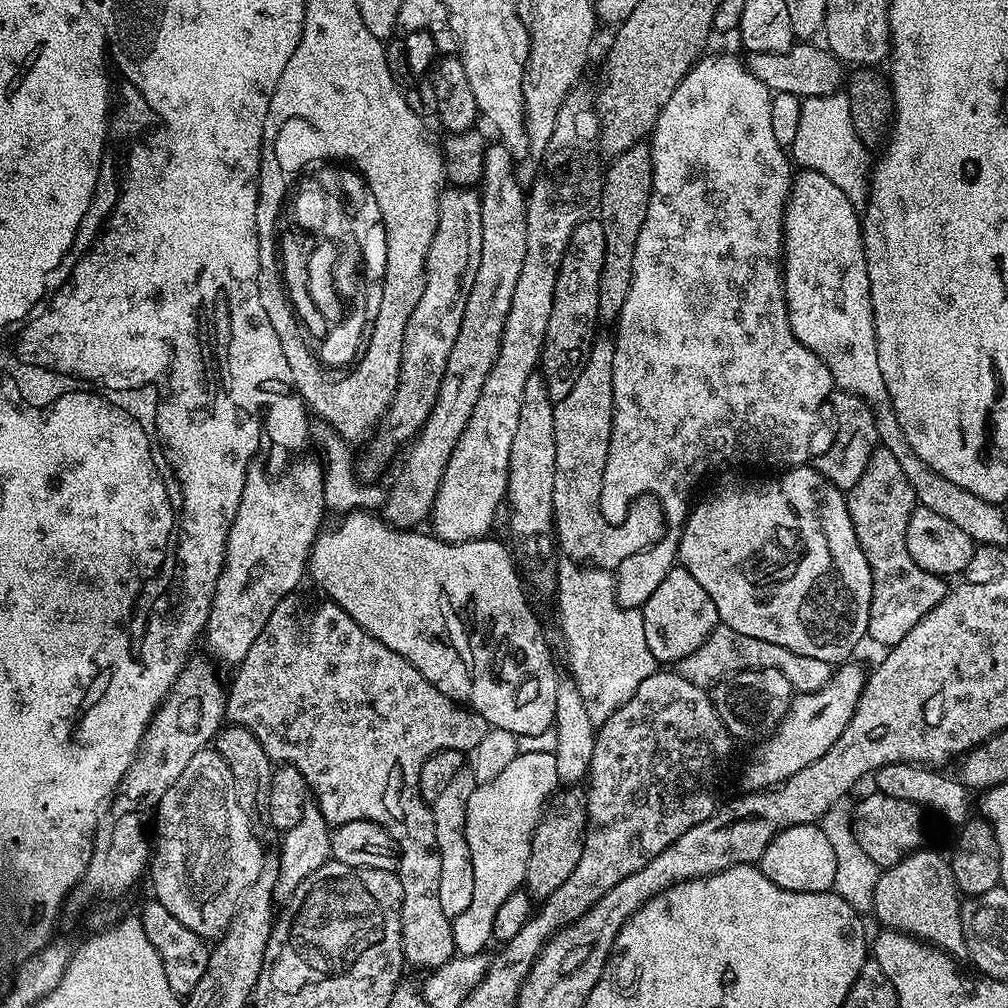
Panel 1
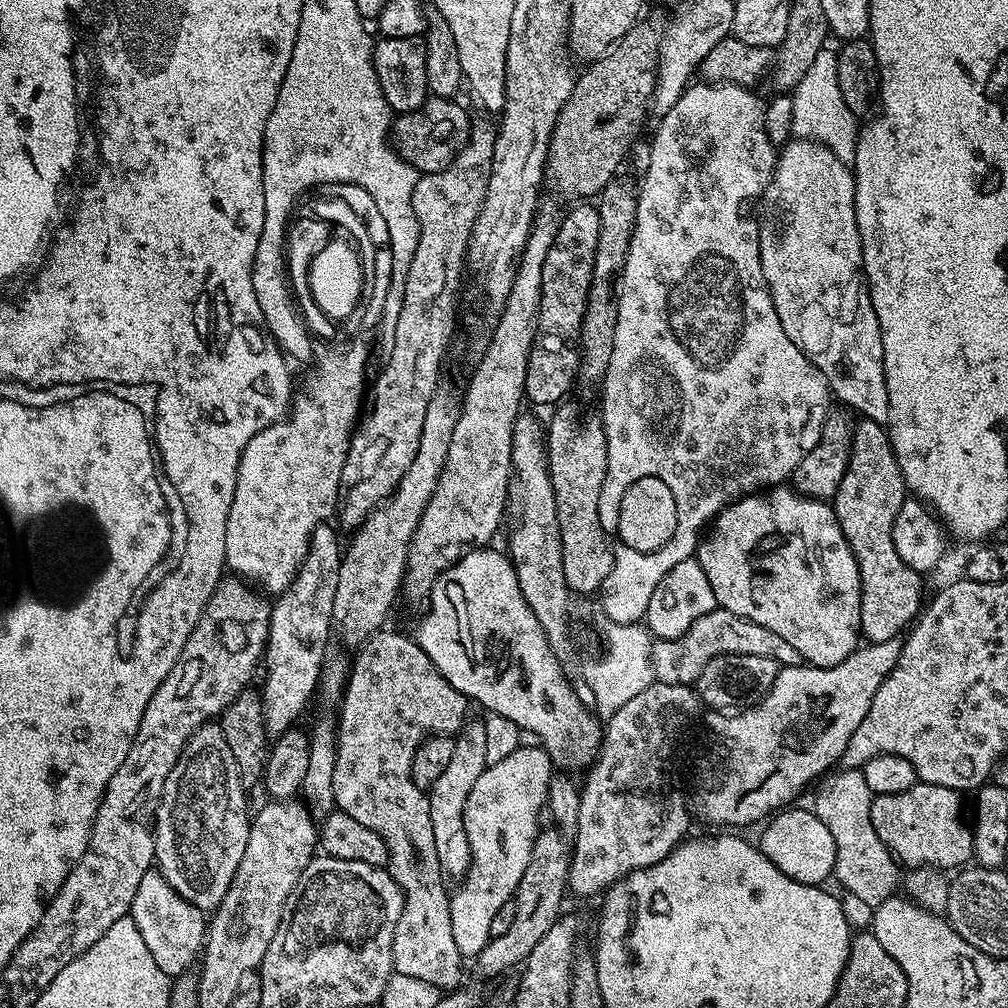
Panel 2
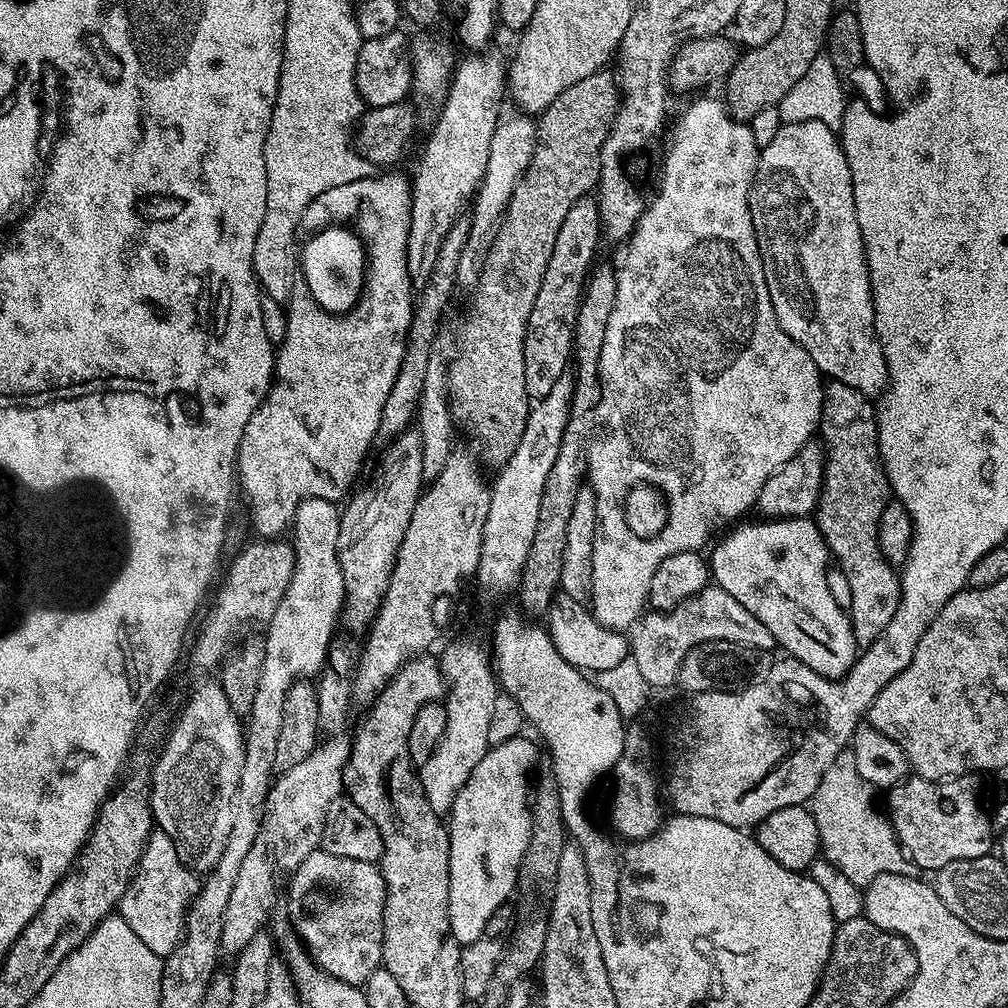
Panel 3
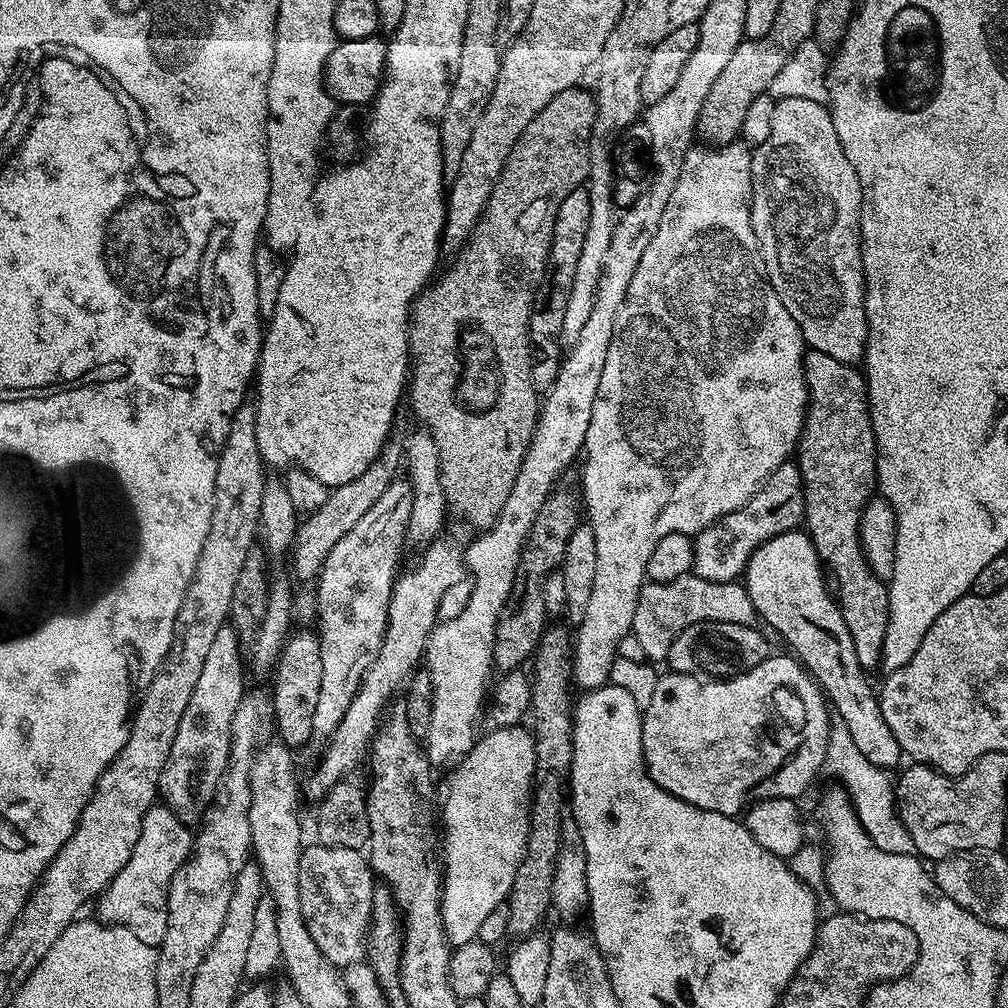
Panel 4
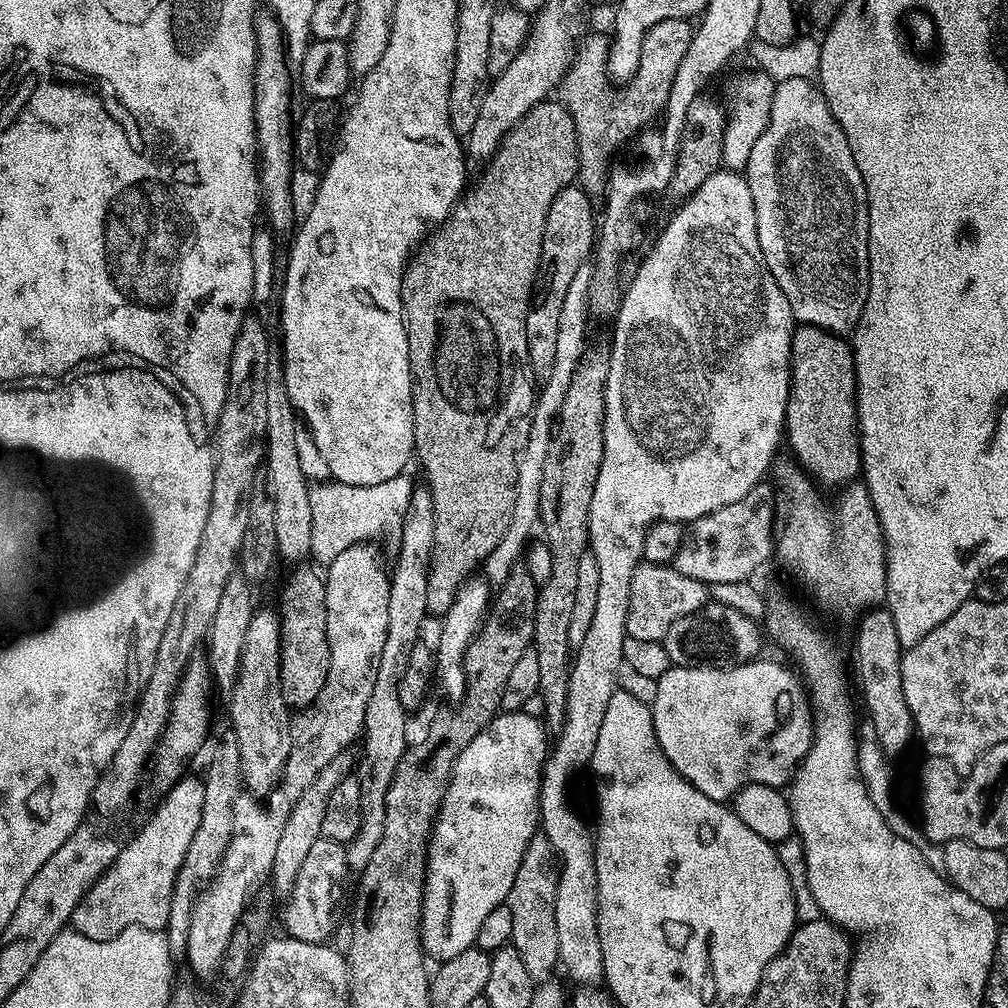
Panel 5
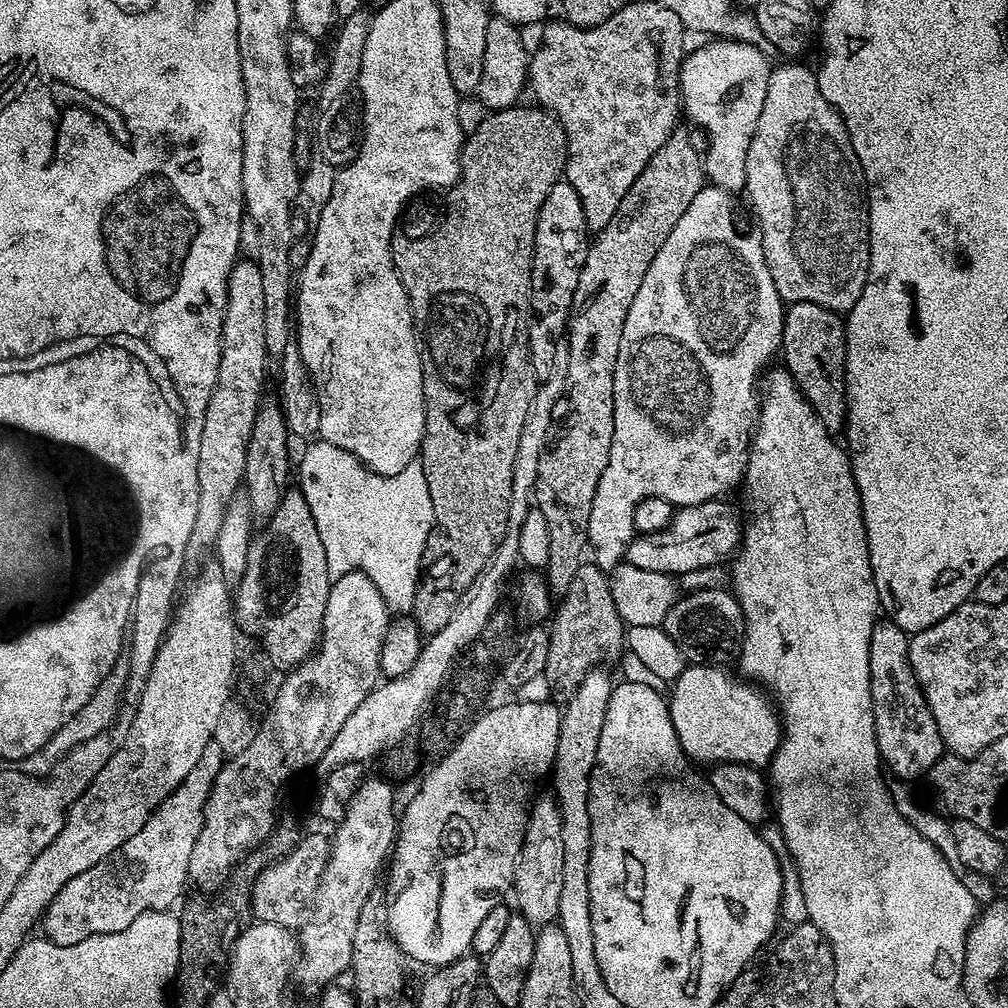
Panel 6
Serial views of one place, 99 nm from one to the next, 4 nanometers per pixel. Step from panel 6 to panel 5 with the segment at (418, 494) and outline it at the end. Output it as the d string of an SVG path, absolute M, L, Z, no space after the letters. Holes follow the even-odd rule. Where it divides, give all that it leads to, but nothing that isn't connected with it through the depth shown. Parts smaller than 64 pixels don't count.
M408 474L390 478L386 482L378 482L378 486L350 486L335 482L316 482L310 488L310 514L312 515L312 550L311 559L316 559L321 566L332 563L334 557L342 554L349 544L363 544L375 541L375 536L383 532L395 533L404 522L404 515L410 506L414 481Z

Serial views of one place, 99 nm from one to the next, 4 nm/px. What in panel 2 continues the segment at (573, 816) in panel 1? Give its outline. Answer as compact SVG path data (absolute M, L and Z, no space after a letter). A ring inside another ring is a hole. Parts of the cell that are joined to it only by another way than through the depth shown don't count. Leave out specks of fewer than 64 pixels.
M552 826L537 832L534 850L530 850L530 862L522 873L522 882L518 882L516 887L514 923L510 930L506 930L506 934L493 936L487 946L474 957L474 964L482 975L498 976L510 971L515 964L515 968L523 965L530 950L534 950L534 946L538 946L539 940L546 935L546 930L550 930L550 926L554 926L554 922L560 919L560 907L568 892L569 859L570 844L561 832Z

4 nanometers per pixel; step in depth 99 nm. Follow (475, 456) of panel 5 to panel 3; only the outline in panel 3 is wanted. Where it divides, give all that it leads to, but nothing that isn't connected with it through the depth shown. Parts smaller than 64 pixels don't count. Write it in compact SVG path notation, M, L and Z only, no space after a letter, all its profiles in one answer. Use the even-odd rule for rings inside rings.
M601 70L574 82L570 90L562 90L545 112L539 113L536 125L536 149L530 166L523 178L514 186L514 194L504 211L504 221L496 232L488 251L480 281L471 293L468 313L458 336L458 355L448 366L448 394L452 406L452 419L464 424L480 443L482 460L492 470L499 470L508 461L510 454L522 442L522 430L526 430L526 418L530 401L526 394L526 362L524 361L524 339L530 310L534 310L534 298L538 298L538 286L546 274L550 254L554 254L554 238L578 198L589 195L600 182L600 151L606 142L616 111L620 108L622 93L617 77Z

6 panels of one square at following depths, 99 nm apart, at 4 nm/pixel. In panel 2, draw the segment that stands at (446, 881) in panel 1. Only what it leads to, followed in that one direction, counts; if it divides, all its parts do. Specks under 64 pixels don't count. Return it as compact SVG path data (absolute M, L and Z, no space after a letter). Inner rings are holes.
M483 722L465 723L459 732L455 733L454 754L450 757L450 763L438 777L438 782L427 793L430 806L430 822L434 826L434 850L438 850L438 862L440 869L444 871L449 881L463 881L468 874L470 858L470 842L466 838L466 826L464 825L464 811L466 810L466 798L470 798L470 790L474 790L474 782L484 773L488 767L486 762L486 726Z

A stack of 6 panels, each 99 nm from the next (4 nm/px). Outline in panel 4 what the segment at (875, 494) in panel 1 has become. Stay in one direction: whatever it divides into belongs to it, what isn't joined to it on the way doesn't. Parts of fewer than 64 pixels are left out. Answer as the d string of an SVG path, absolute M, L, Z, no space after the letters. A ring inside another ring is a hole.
M813 350L804 354L804 381L808 387L808 414L804 417L804 429L794 453L795 463L800 466L804 483L803 527L820 555L820 563L836 579L834 596L840 605L840 613L854 641L854 654L865 670L880 668L882 642L888 625L888 585L870 570L860 545L860 519L862 510L877 491L876 439L872 419L868 413L868 382L859 367L828 357Z

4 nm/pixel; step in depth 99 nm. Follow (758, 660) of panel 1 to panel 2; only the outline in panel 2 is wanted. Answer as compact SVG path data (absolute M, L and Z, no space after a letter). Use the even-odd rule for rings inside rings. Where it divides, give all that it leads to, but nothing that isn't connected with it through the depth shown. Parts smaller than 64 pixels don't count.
M717 607L710 614L702 614L677 640L656 640L652 646L652 675L661 684L695 685L702 666L719 656L737 656L738 654L758 654L758 658L774 658L782 666L801 663L798 650L790 646L774 630L758 626L741 616L730 614L722 607Z

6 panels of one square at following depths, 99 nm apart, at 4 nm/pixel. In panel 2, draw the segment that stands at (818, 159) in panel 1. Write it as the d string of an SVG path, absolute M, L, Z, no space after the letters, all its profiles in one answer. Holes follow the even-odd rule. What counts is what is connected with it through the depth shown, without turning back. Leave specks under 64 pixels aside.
M831 47L818 50L818 58L814 58L810 70L806 70L802 82L798 82L790 95L794 106L792 136L811 140L813 144L819 144L833 152L842 163L851 165L856 153L858 118L850 110L850 106L846 106L842 90L838 90L838 58Z

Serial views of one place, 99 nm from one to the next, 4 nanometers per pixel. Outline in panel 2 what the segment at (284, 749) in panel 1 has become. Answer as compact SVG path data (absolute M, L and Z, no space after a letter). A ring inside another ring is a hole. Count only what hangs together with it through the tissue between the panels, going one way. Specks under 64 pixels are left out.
M381 630L373 632L363 644L359 645L360 652L350 660L350 671L348 674L348 683L344 685L344 694L339 701L340 716L338 715L338 727L336 729L336 761L334 762L334 798L336 799L336 808L341 812L350 814L350 818L362 822L362 826L370 826L370 830L374 830L384 841L388 847L388 863L386 865L389 872L392 873L394 882L402 890L404 894L402 914L398 918L398 926L394 926L394 946L392 947L392 966L393 969L402 974L406 974L410 978L422 978L422 982L430 982L436 988L441 990L451 990L457 987L456 980L456 960L461 959L458 946L454 946L454 926L450 922L450 888L446 883L444 871L440 869L438 862L438 850L434 850L434 826L430 822L430 806L425 789L419 788L412 777L412 763L414 762L414 754L418 750L421 740L429 734L455 734L464 727L469 719L468 707L470 701L458 690L454 690L454 686L450 686L450 682L446 682L446 678L442 676L439 670L434 666L434 662L430 662L430 658L426 654L426 650L422 650L422 646L416 644L415 639L411 635L403 636L400 632L388 632L389 630Z

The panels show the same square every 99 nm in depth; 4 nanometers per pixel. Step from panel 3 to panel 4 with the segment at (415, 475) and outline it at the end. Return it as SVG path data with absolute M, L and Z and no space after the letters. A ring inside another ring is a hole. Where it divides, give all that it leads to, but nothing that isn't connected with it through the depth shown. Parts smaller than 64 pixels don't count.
M397 478L388 485L388 488L358 518L358 523L347 534L342 534L338 542L334 542L334 550L324 559L324 567L318 573L318 596L316 598L320 606L320 653L322 654L322 694L318 694L318 706L314 709L314 730L312 740L327 742L332 738L332 731L342 722L346 710L350 710L350 702L360 689L362 678L374 662L374 658L380 652L384 631L388 625L388 607L392 597L392 588L398 577L396 563L400 560L400 547L405 547L410 522L410 502L412 501L412 486L407 479Z

